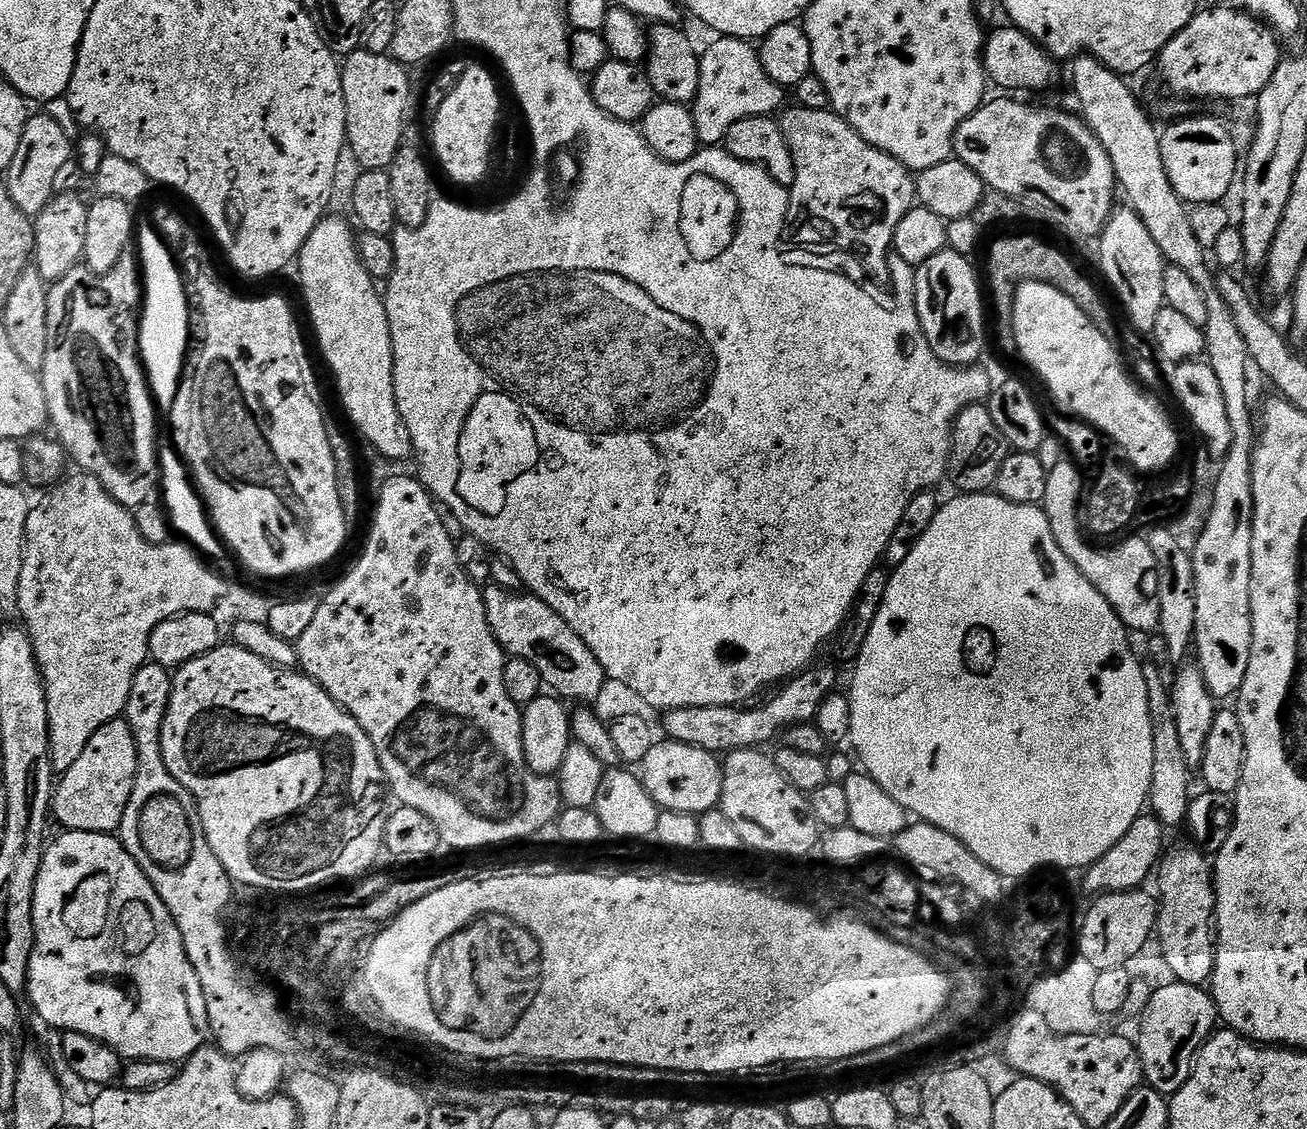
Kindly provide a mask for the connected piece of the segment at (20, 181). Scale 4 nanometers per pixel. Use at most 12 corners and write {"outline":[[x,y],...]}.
{"outline":[[47,114],[29,115],[6,169],[14,206],[46,210],[73,137]]}

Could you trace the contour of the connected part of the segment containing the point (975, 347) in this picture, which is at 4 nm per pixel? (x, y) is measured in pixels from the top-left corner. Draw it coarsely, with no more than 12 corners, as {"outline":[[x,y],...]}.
{"outline":[[951,250],[915,269],[930,350],[966,368],[984,352],[982,280]]}

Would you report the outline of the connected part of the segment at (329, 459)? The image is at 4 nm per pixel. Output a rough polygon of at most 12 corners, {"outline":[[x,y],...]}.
{"outline":[[200,280],[171,443],[260,576],[343,550],[320,384],[280,296]]}

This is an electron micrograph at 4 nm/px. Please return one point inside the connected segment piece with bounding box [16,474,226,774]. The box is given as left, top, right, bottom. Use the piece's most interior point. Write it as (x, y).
(92, 591)

